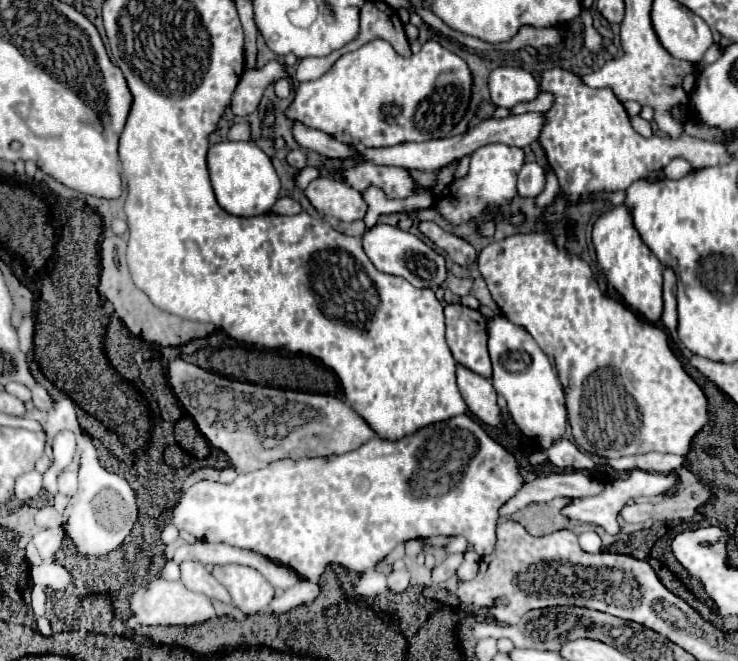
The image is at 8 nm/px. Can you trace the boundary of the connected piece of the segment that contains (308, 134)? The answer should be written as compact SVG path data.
M294 120L292 134L294 134L294 140L306 150L314 150L328 158L350 158L352 156L352 148L348 148L346 144L334 140L332 136L328 136L316 128L308 128L300 120Z

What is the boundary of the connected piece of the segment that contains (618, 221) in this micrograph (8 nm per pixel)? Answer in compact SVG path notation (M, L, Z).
M616 206L614 210L602 214L592 230L592 242L596 248L598 264L606 276L606 280L622 294L624 302L640 312L646 320L658 322L662 318L662 264L650 252L650 248L642 242L640 234L636 232L630 212L626 206Z

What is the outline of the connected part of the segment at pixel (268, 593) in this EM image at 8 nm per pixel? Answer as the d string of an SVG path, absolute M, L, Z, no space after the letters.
M214 566L212 576L228 588L234 606L244 614L262 612L274 598L274 586L250 566Z

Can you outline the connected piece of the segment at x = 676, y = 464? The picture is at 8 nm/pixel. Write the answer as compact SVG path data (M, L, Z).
M648 452L648 454L640 454L640 456L628 456L628 458L620 458L620 460L614 460L614 462L608 462L612 464L616 470L644 470L644 472L662 472L662 474L668 474L672 470L678 470L682 464L684 464L684 458L682 456L676 456L676 454L660 454L660 452Z

